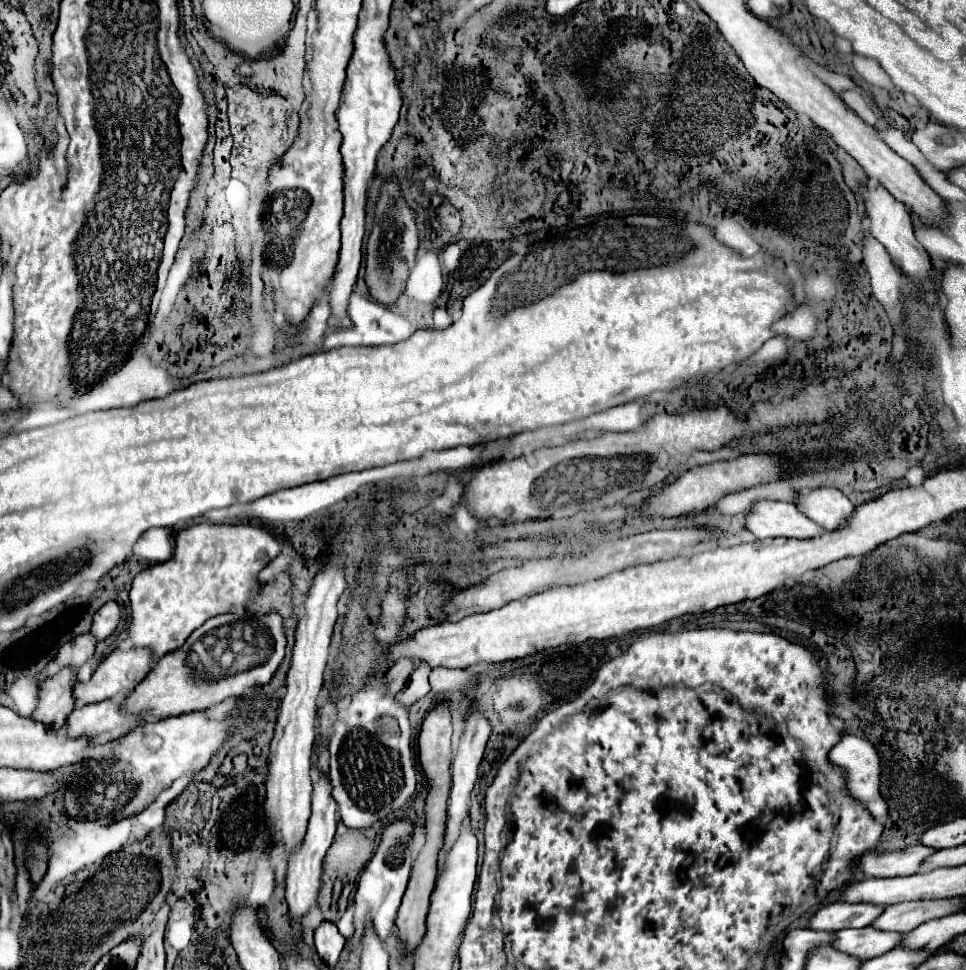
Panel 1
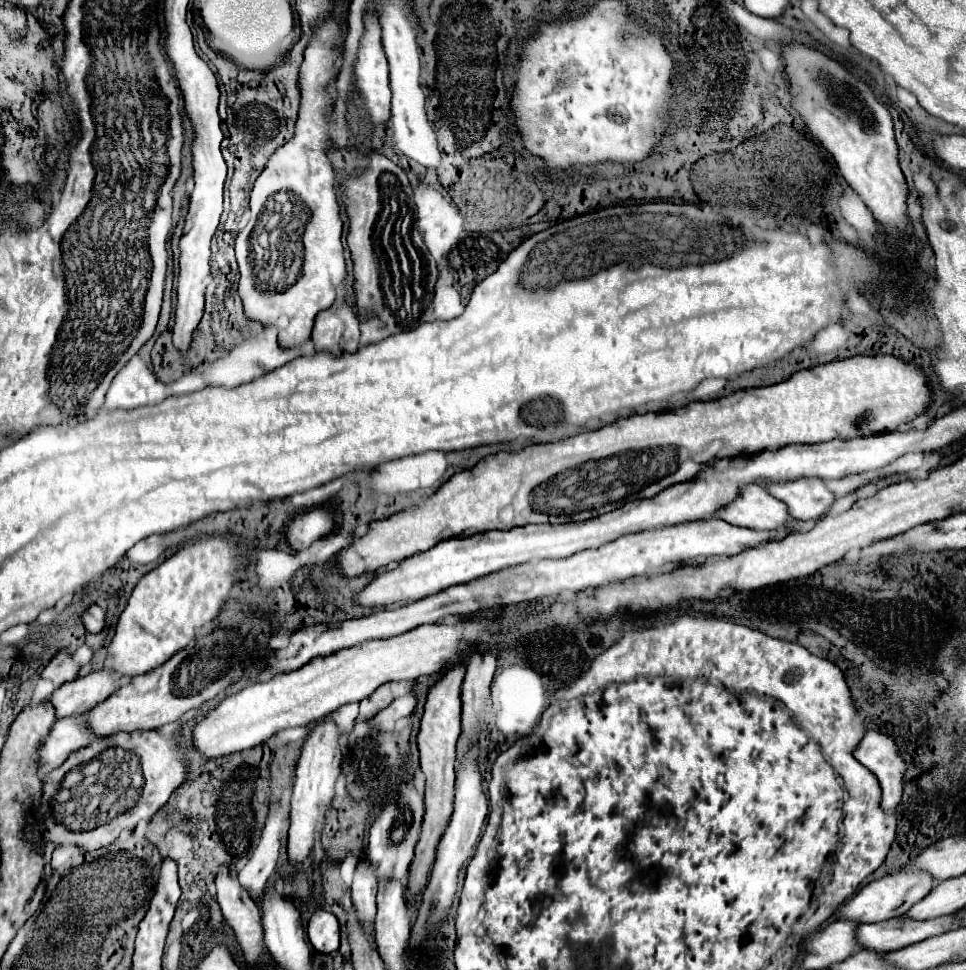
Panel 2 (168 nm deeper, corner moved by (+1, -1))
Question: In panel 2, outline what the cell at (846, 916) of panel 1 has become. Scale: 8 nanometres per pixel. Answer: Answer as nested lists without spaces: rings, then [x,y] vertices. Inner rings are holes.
[[[926,873],[886,875],[878,881],[868,883],[854,897],[850,897],[850,901],[846,901],[838,909],[838,919],[854,921],[854,923],[878,923],[884,919],[898,917],[898,915],[906,913],[906,909],[910,909],[910,905],[914,905],[914,901],[920,901],[922,897],[926,897],[926,893],[930,893],[932,887],[934,887],[934,877],[926,877]]]

